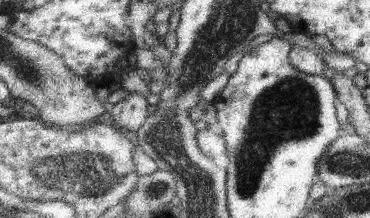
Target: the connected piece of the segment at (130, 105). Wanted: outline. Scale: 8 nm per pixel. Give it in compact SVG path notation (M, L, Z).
M139 92L129 93L124 99L110 106L109 113L118 127L139 131L152 115L147 112L147 98Z

